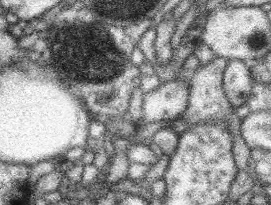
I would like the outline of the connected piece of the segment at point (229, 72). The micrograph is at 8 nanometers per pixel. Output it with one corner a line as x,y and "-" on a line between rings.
227,60
221,75
221,86
232,108
240,107
245,103
250,95
252,82
249,68
242,61

